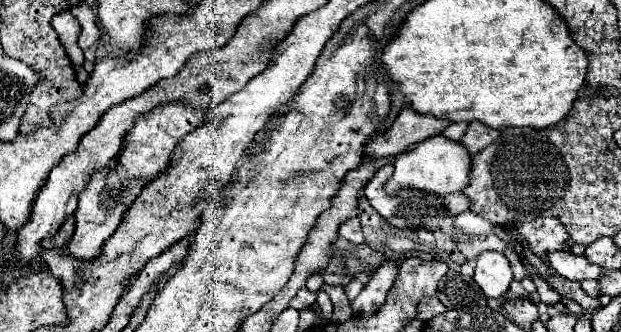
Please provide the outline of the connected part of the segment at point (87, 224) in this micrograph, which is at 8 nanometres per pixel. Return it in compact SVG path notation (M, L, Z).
M109 167L101 173L95 173L95 177L89 181L89 185L85 187L85 191L81 193L79 197L79 207L77 207L77 213L75 213L75 221L77 221L77 227L75 227L75 235L71 237L69 241L69 253L79 257L79 259L93 259L101 253L101 245L107 237L111 237L117 229L117 225L121 223L121 217L125 213L125 209L129 209L129 205L133 203L133 199L139 195L141 191L141 181L127 181L123 193L121 193L121 205L117 205L111 213L105 213L101 207L99 207L99 193L103 191L103 185L105 185L105 177L109 173Z

